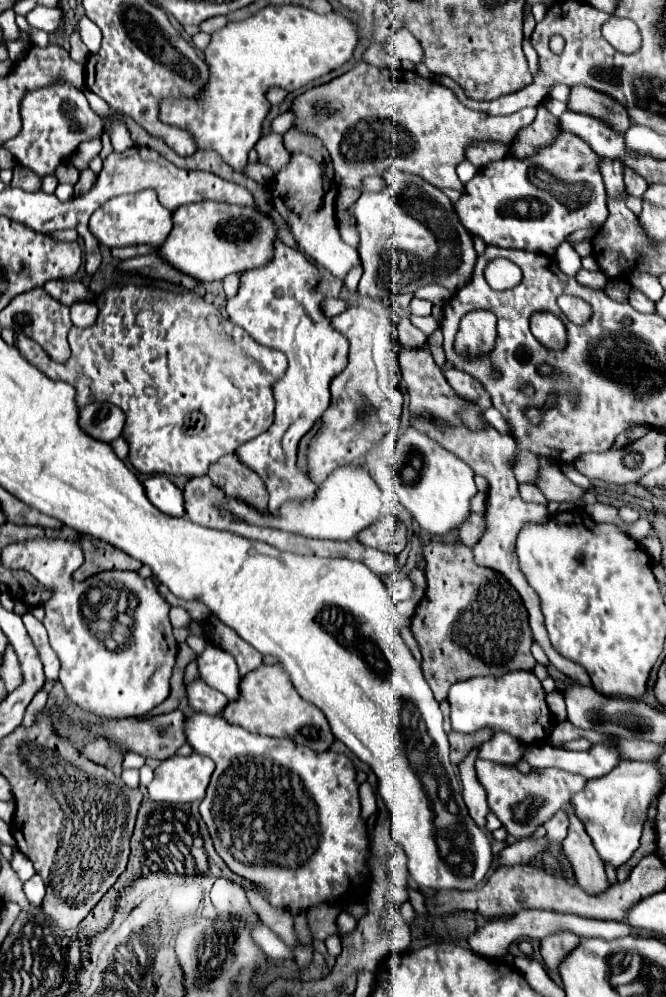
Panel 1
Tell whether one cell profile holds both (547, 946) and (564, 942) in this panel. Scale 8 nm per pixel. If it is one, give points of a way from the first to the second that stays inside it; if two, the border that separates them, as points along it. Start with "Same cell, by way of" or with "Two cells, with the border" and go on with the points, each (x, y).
Same cell, by way of (548, 944)

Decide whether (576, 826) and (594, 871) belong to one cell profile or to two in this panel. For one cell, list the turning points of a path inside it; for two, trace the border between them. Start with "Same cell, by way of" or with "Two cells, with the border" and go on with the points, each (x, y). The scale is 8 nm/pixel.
Same cell, by way of (588, 849)

